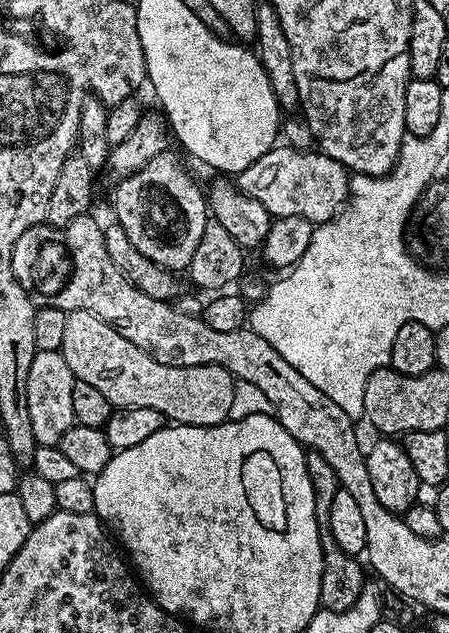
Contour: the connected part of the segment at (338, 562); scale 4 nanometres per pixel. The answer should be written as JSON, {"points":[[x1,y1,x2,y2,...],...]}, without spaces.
{"points":[[314,451,307,453,306,471,310,474,312,514,318,522,318,538,322,542,322,558,324,559,324,573,320,587,320,608,335,612,350,610,350,606,354,606,354,602,358,602,364,589,366,583,365,565,363,563,360,565,361,561,357,557,346,554,346,550,342,550,342,546,338,546,338,542,334,542,334,533,330,531,330,506,334,503,334,494,338,494,340,489,338,474,334,474,334,466,330,466,330,462,326,462,326,458,322,458,322,454]]}

